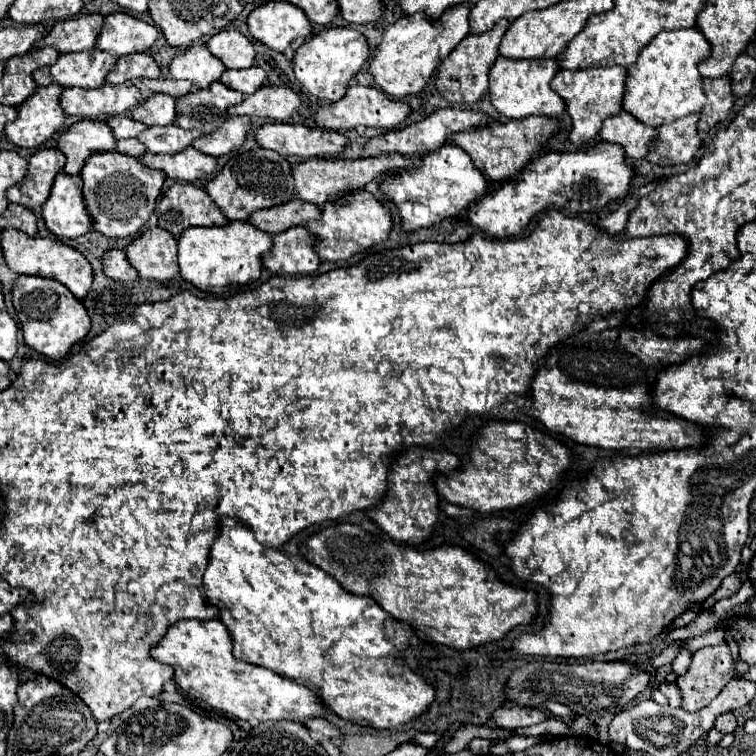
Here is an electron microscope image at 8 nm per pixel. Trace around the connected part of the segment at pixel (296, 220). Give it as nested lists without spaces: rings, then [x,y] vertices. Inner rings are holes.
[[[294,199],[290,203],[278,205],[278,207],[270,207],[266,211],[256,211],[250,215],[250,223],[256,225],[258,229],[278,235],[290,227],[296,225],[306,225],[308,221],[318,221],[322,215],[318,205]]]

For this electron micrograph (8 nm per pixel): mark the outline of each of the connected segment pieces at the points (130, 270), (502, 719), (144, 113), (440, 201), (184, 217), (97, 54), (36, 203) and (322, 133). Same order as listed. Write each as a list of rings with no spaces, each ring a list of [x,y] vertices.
[[[122,249],[106,251],[102,257],[102,265],[104,265],[104,273],[114,281],[132,283],[138,279],[138,271],[134,271],[134,267],[128,263],[128,257],[124,255]]]
[[[498,707],[490,719],[502,727],[502,729],[520,729],[528,725],[536,725],[546,719],[544,711],[538,709],[526,709],[526,707]]]
[[[152,95],[132,111],[132,117],[144,125],[172,125],[178,119],[176,101],[170,95]]]
[[[446,143],[426,155],[420,169],[402,171],[396,177],[388,177],[382,181],[380,189],[400,207],[404,229],[416,231],[420,227],[432,227],[444,217],[462,215],[470,203],[482,199],[482,195],[488,193],[488,181],[482,171],[474,167],[474,161],[470,155],[466,155],[466,151],[454,143]]]
[[[190,183],[172,185],[160,199],[156,213],[158,225],[176,237],[188,227],[214,227],[228,223],[226,215],[222,215],[222,209],[210,199],[210,195]]]
[[[102,49],[64,53],[54,65],[36,69],[34,79],[38,85],[58,83],[62,87],[96,89],[106,83],[106,75],[114,69],[116,59],[116,55]]]
[[[40,149],[28,161],[28,175],[14,187],[8,189],[10,203],[38,209],[46,203],[52,183],[66,163],[66,155],[58,149]]]
[[[268,123],[256,131],[256,141],[260,147],[272,149],[284,157],[338,157],[348,139],[330,129],[322,127],[306,127],[298,123]]]

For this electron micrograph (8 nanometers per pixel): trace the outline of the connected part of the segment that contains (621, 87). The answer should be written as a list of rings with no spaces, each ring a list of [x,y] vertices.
[[[594,67],[594,69],[578,69],[568,71],[560,69],[556,77],[552,79],[552,89],[560,93],[568,105],[568,113],[572,117],[572,131],[570,141],[574,145],[590,143],[598,139],[598,131],[602,129],[602,119],[608,119],[610,115],[618,115],[622,111],[622,99],[626,93],[626,79],[628,71],[624,67]]]

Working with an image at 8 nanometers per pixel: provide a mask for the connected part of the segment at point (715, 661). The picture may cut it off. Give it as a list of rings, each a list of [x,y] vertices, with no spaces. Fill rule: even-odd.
[[[728,645],[704,647],[692,655],[692,665],[686,675],[676,679],[682,695],[684,711],[700,711],[726,687],[734,675],[734,661]]]

